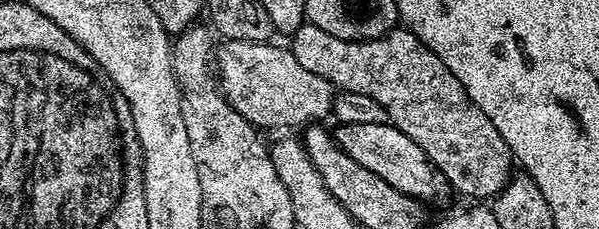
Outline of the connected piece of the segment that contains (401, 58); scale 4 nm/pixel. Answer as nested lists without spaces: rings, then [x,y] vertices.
[[[302,24],[293,34],[294,55],[296,60],[300,60],[300,64],[304,64],[304,68],[308,68],[308,72],[326,78],[339,91],[372,96],[376,104],[386,109],[387,119],[418,145],[419,151],[442,171],[442,175],[455,191],[490,200],[506,187],[512,177],[510,169],[516,166],[516,162],[502,138],[502,133],[466,95],[462,82],[450,71],[441,55],[419,41],[413,30],[395,28],[387,34],[381,34],[379,38],[351,40],[313,24]]]

